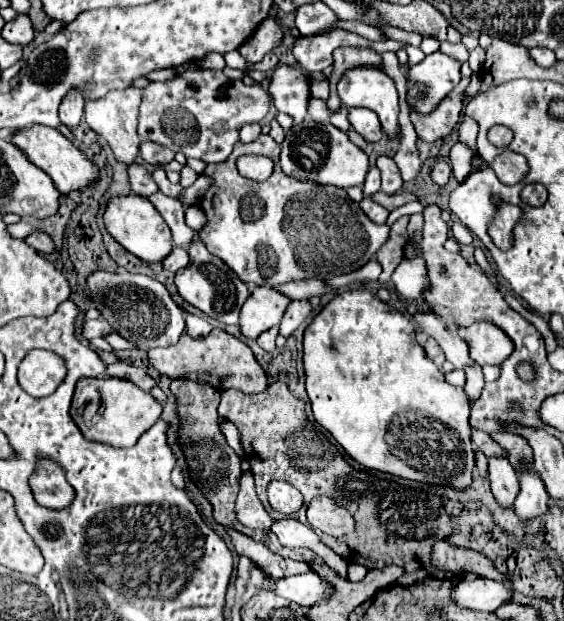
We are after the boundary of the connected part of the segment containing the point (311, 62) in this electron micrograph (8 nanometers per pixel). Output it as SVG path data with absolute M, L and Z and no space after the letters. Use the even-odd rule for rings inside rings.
M331 31L331 33L323 33L323 35L315 35L315 37L299 37L295 41L295 49L293 55L299 61L299 65L309 73L321 73L325 67L329 67L333 63L333 49L341 47L341 45L351 45L351 47L371 47L375 49L379 55L385 51L399 51L405 49L407 43L403 41L369 41L365 37L359 37L355 33L347 33L347 31Z

